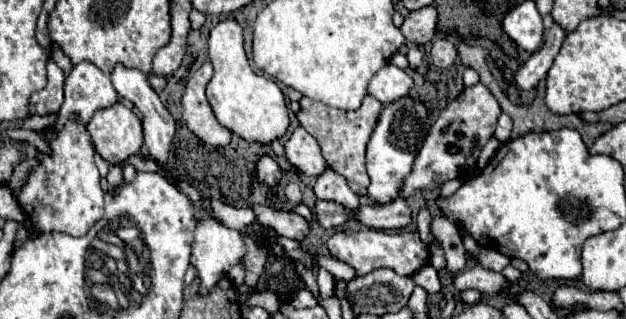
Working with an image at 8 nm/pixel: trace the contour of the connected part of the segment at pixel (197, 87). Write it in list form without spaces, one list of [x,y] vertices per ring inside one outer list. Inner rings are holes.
[[[204,62],[186,82],[186,90],[182,96],[182,118],[186,126],[210,146],[228,146],[232,134],[222,128],[208,104],[204,88],[212,78],[210,62]]]

